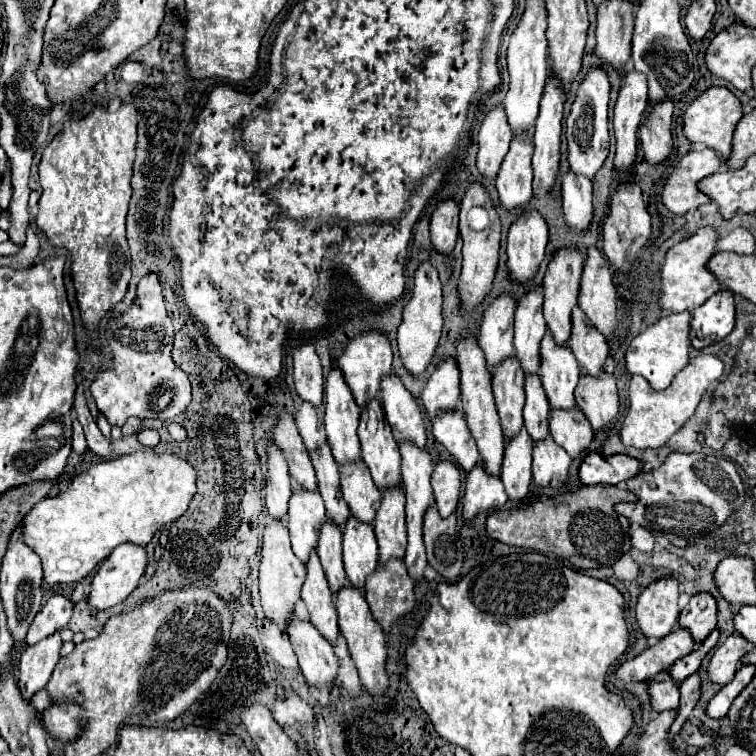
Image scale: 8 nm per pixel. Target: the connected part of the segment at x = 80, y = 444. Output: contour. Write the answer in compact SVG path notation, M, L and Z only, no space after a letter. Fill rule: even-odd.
M77 419L73 421L72 429L72 450L77 454L83 454L87 450L87 440L85 440L83 428Z

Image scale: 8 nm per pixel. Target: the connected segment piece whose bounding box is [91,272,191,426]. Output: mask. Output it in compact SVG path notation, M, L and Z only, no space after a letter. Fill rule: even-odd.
M151 272L139 280L137 296L127 312L107 318L105 338L113 358L109 368L97 372L91 384L91 396L111 424L123 426L131 416L169 422L189 406L191 382L171 358L175 330L163 304L157 274Z

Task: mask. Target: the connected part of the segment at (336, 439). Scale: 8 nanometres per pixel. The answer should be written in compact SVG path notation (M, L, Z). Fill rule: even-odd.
M339 368L327 376L325 386L325 434L335 462L339 466L361 462L361 444L357 436L361 408L355 404Z

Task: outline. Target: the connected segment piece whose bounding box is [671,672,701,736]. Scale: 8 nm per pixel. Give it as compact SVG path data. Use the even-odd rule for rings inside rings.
M695 672L681 682L681 704L677 710L677 718L671 726L671 736L675 736L681 730L681 726L685 724L687 716L691 714L691 710L695 708L699 698L701 698L701 676L699 676L699 672Z

